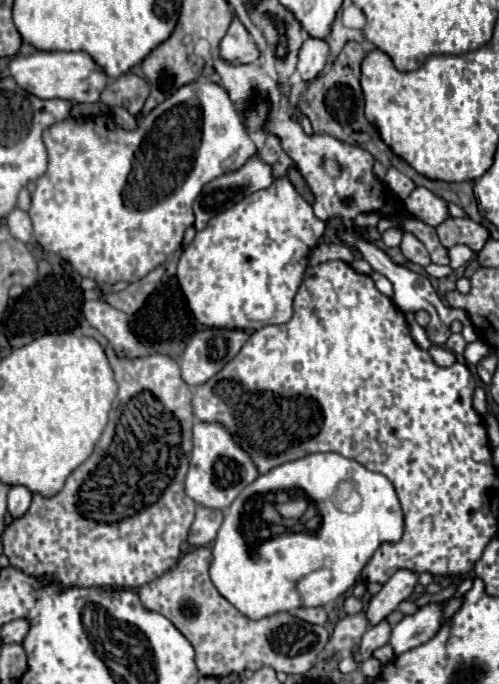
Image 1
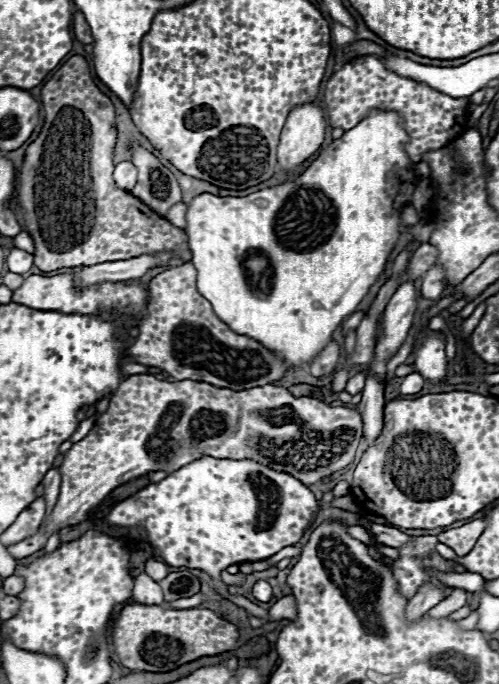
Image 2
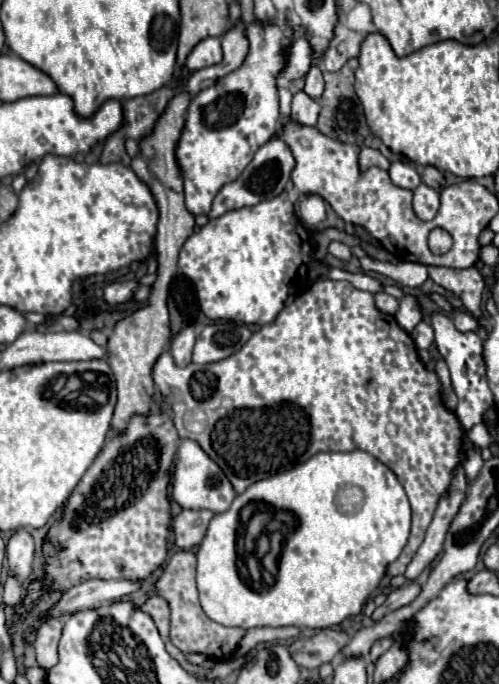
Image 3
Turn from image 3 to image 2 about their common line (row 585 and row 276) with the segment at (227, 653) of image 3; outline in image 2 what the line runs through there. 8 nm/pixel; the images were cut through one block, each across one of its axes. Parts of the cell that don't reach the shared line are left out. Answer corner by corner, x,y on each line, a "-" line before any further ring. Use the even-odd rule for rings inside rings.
190,262
152,278
148,292
150,298
144,320
140,320
140,332
136,342
126,350
130,360
162,368
176,380
208,382
232,390
270,384
280,380
288,370
288,366
282,360
276,360
268,348
256,344
256,340
248,340
248,336
236,336
236,332
218,320
208,300
196,290
196,270

